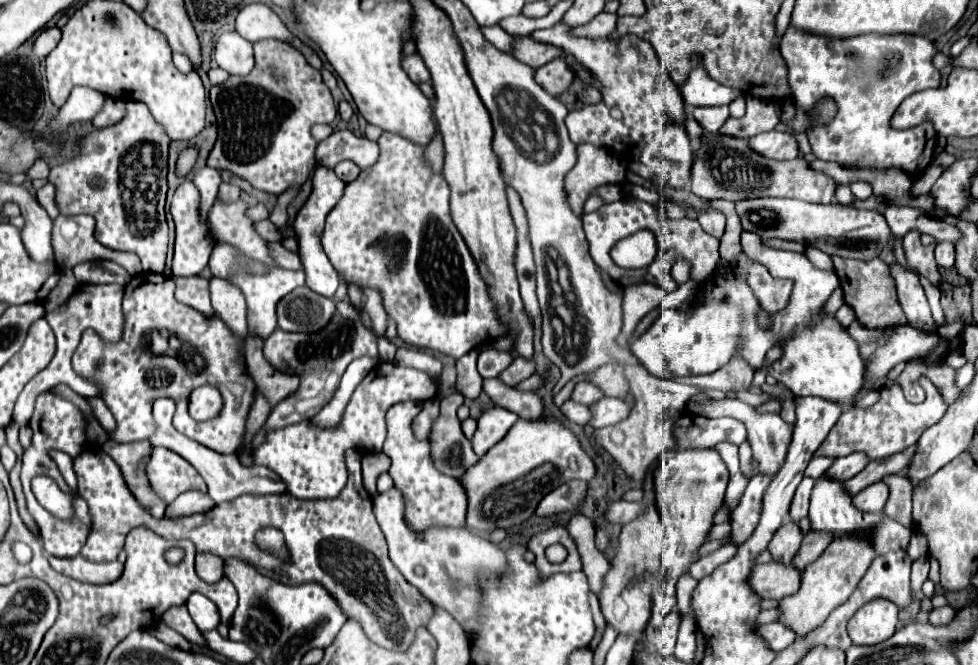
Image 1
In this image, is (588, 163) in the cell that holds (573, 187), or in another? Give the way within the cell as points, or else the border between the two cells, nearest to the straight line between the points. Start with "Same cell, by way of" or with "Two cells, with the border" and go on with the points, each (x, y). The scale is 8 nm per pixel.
Same cell, by way of (582, 176)

